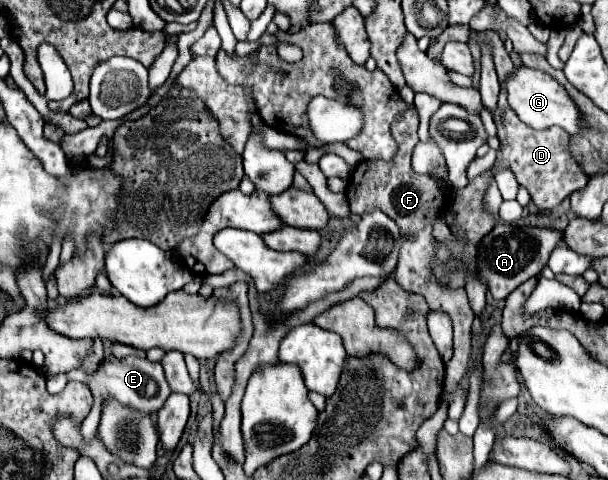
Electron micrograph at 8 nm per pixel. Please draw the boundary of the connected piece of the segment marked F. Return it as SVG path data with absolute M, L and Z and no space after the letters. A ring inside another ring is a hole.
M406 110L398 120L392 122L392 136L398 142L398 152L392 160L363 160L358 164L358 168L352 174L350 186L346 190L346 198L350 202L352 214L364 214L368 210L380 208L388 218L392 218L400 234L408 240L402 244L402 254L398 254L398 266L394 270L396 282L406 290L406 292L416 292L422 294L430 306L430 310L446 312L452 320L454 328L454 356L446 364L446 396L444 404L448 406L452 402L452 394L464 376L468 362L472 358L472 346L470 346L470 328L474 314L468 306L468 298L464 290L442 290L442 286L434 280L430 272L430 256L434 250L434 238L432 238L432 222L434 216L440 212L440 206L444 204L444 196L440 194L438 184L426 176L426 174L416 174L412 170L412 150L418 144L418 134L416 134L416 112Z

